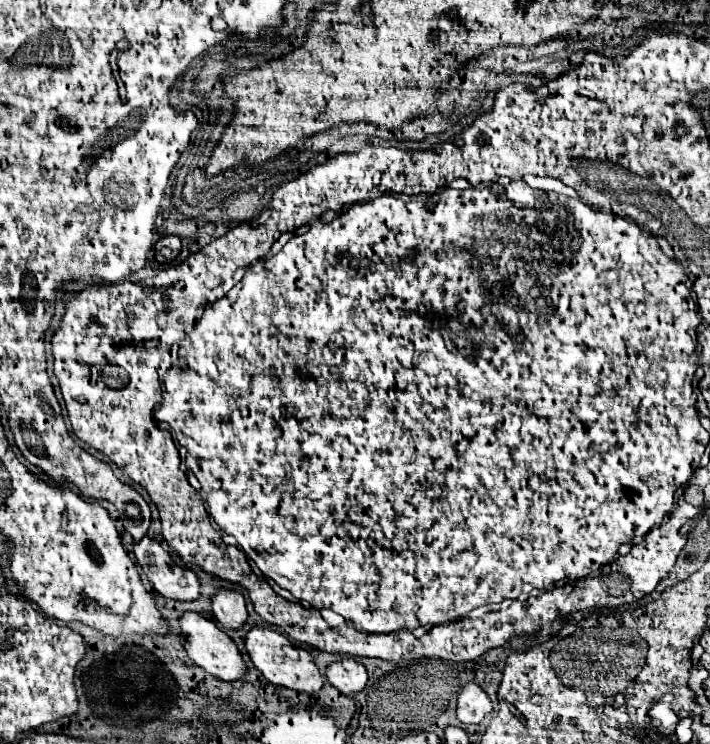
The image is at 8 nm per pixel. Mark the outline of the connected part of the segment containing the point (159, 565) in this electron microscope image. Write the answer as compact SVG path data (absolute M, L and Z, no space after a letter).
M145 535L135 543L133 553L143 567L143 573L149 577L153 587L169 599L193 601L199 597L199 577L193 569L177 565L161 545Z

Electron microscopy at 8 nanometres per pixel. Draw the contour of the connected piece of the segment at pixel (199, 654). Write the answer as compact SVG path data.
M185 611L179 617L179 627L181 627L181 637L183 637L183 647L185 647L185 651L193 663L197 663L207 673L211 673L223 681L235 681L235 679L243 677L247 667L241 661L241 653L237 651L237 645L211 619L203 617L199 613L193 613L193 611Z

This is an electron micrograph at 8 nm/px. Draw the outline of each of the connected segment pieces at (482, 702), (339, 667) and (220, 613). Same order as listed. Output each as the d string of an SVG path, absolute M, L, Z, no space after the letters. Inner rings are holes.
M467 683L457 699L457 719L461 723L481 723L487 713L491 713L491 699L477 683Z
M345 657L341 661L335 661L335 663L327 665L325 677L343 695L357 693L367 685L367 669L365 669L363 663L359 663L353 657Z
M217 589L215 595L211 595L211 607L215 619L227 629L239 629L247 619L245 599L237 589Z

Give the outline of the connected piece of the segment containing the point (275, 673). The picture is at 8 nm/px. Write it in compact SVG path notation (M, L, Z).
M251 627L249 633L245 635L245 649L249 653L249 659L251 663L263 673L263 677L273 683L273 685L281 685L281 687L287 687L287 689L295 689L295 691L307 691L307 693L315 693L321 689L323 685L323 677L313 661L313 657L293 645L283 633L279 631L273 631L273 629L257 629L257 627Z

